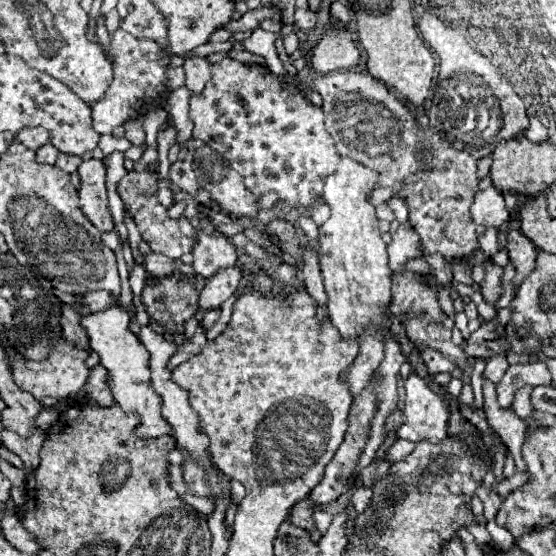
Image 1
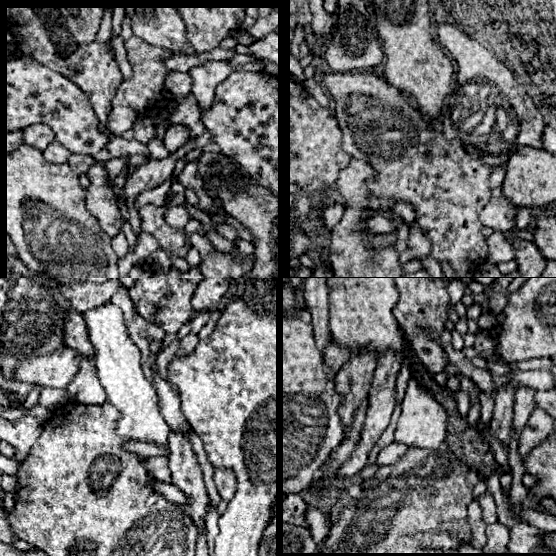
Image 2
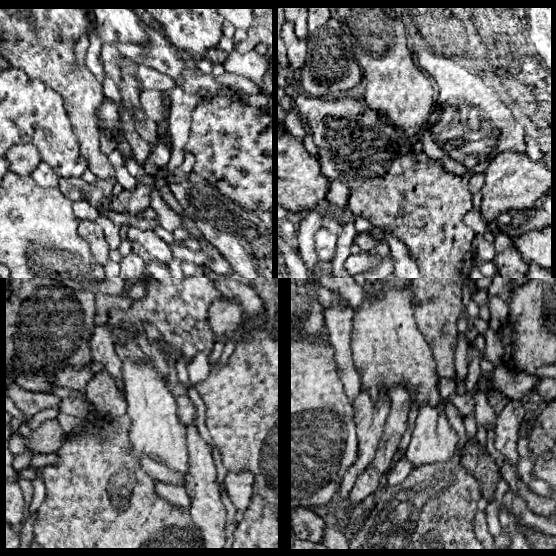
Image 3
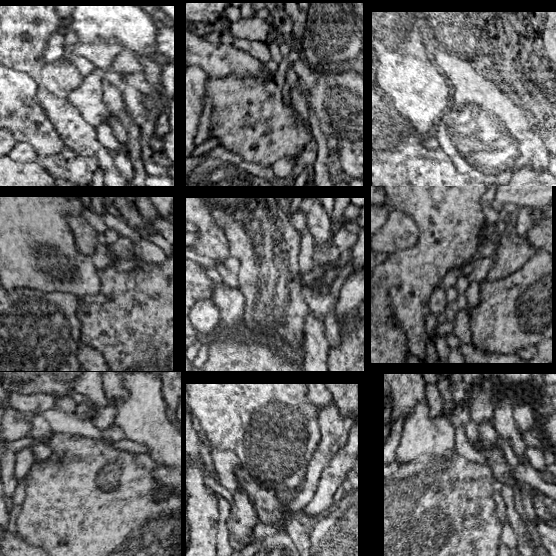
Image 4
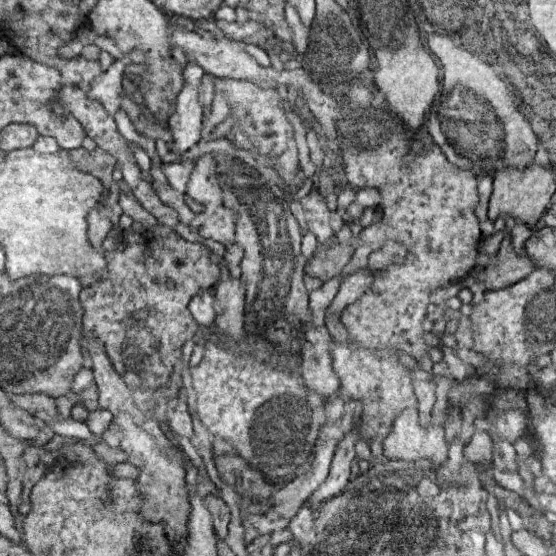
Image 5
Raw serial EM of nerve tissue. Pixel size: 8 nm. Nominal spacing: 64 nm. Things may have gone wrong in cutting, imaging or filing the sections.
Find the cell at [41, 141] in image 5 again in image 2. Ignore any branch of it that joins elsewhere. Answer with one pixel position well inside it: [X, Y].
[56, 154]

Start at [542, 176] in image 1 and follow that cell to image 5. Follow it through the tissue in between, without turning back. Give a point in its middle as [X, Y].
[525, 194]

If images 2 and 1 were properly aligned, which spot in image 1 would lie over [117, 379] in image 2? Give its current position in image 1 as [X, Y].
[123, 384]

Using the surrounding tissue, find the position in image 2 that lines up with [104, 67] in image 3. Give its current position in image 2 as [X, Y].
[121, 53]

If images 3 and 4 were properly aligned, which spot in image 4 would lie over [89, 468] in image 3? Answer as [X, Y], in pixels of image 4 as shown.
[75, 457]

